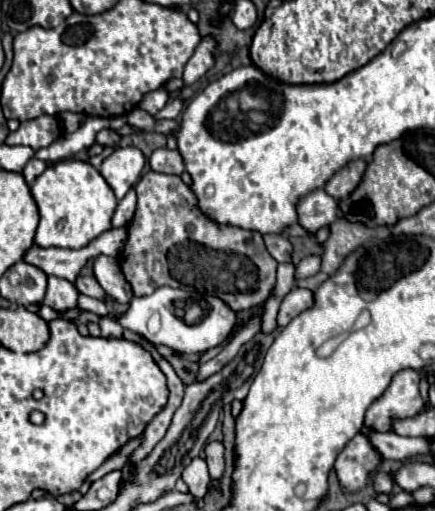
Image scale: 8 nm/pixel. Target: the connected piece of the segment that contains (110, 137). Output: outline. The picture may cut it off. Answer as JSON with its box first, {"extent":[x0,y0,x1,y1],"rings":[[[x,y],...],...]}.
{"extent":[96,130,120,146],"rings":[[[100,130],[98,134],[96,134],[96,142],[98,144],[102,144],[102,146],[110,146],[110,144],[116,144],[120,140],[120,136],[114,132],[114,130]]]}

